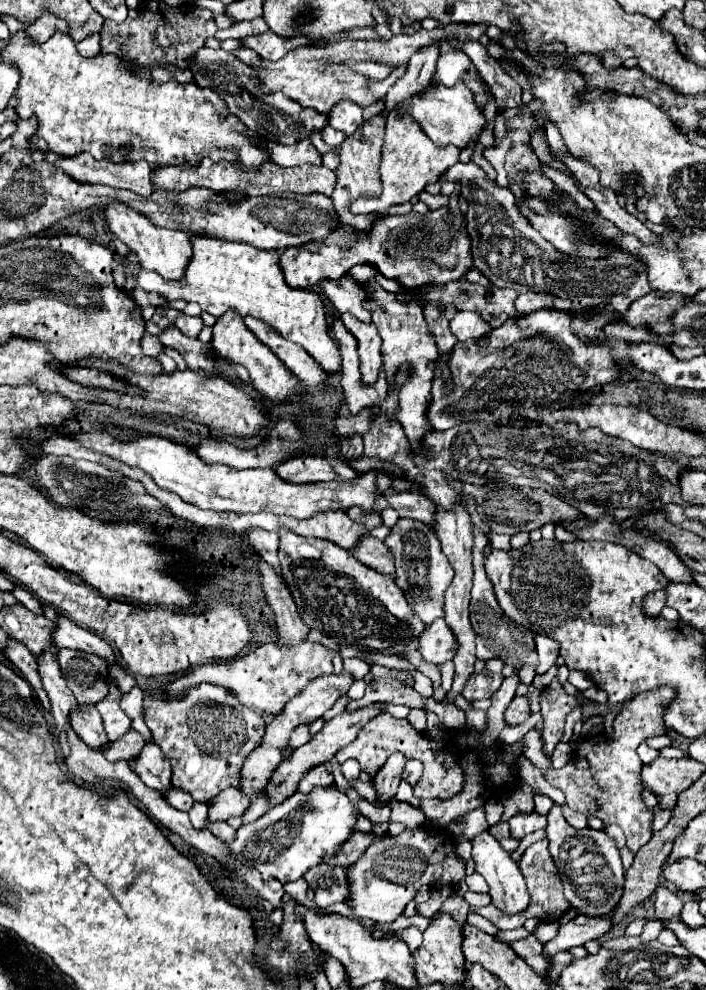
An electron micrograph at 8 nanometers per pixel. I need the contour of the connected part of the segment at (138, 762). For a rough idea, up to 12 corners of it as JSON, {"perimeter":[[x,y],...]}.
{"perimeter":[[147,742],[129,760],[131,772],[149,788],[171,786],[171,766],[161,748]]}

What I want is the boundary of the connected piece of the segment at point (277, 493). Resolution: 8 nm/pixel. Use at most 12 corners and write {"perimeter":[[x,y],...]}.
{"perimeter":[[161,436],[67,438],[145,470],[209,510],[311,518],[373,512],[379,472],[283,482],[273,468],[209,466]]}

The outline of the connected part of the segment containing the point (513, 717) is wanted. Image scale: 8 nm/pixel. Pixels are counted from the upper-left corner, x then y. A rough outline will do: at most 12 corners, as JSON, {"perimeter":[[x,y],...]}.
{"perimeter":[[515,696],[505,710],[507,726],[523,724],[529,716],[525,696]]}

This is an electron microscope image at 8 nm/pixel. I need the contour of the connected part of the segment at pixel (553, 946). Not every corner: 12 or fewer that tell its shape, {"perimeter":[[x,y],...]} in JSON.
{"perimeter":[[579,914],[559,926],[545,954],[581,946],[611,930],[609,918]]}

